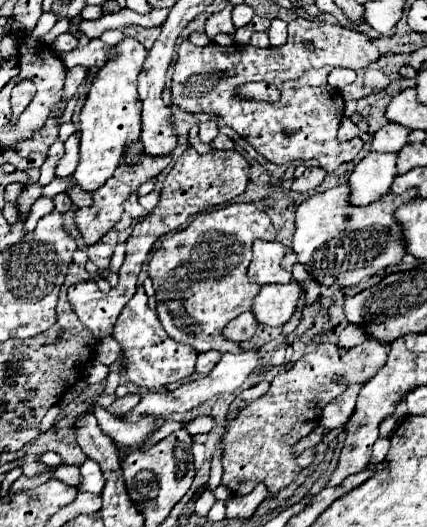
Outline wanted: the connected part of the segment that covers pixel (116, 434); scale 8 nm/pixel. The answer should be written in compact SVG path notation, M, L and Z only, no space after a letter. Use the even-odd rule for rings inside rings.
M96 406L94 414L98 418L100 428L114 440L114 444L118 444L120 448L138 448L156 428L156 418L146 416L140 418L138 422L128 422L128 420L120 420L118 416L110 414L108 410Z

